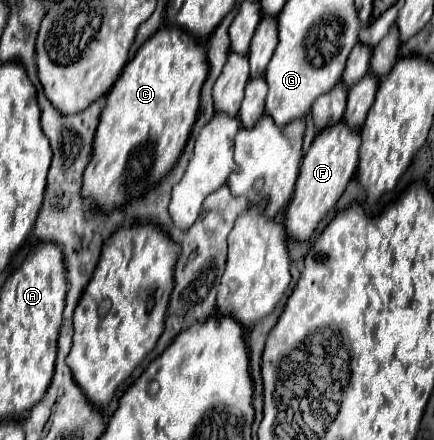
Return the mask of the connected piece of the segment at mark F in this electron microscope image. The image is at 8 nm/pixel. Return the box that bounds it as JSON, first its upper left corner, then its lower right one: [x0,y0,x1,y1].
[285,121,361,241]

